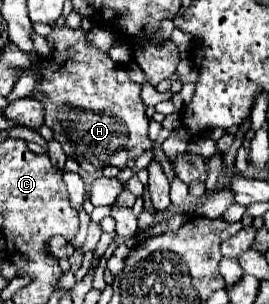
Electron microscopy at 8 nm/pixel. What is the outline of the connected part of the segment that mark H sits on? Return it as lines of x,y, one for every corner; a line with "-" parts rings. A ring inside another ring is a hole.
53,28
53,32
45,38
53,52
33,64
33,70
39,74
39,82
31,98
43,104
45,124
53,130
53,140
63,146
63,152
73,158
83,170
97,172
105,166
125,168
129,158
137,158
141,152
151,148
151,140
147,138
149,120
145,116
145,104
139,96
141,86
129,80
127,68
119,62
113,62
107,52
101,52
93,42
89,42
83,28

